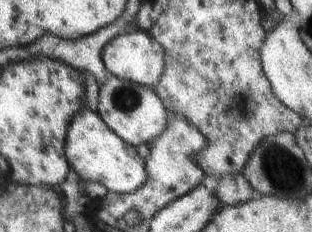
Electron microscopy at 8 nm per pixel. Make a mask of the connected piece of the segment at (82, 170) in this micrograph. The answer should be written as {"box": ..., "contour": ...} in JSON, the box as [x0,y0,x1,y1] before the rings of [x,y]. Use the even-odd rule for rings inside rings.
{"box":[63,102,147,195],"contour":[[[83,102],[79,114],[69,122],[63,152],[69,168],[79,176],[81,184],[97,182],[107,190],[123,195],[135,192],[147,180],[145,161],[135,147],[123,142],[86,102]]]}

